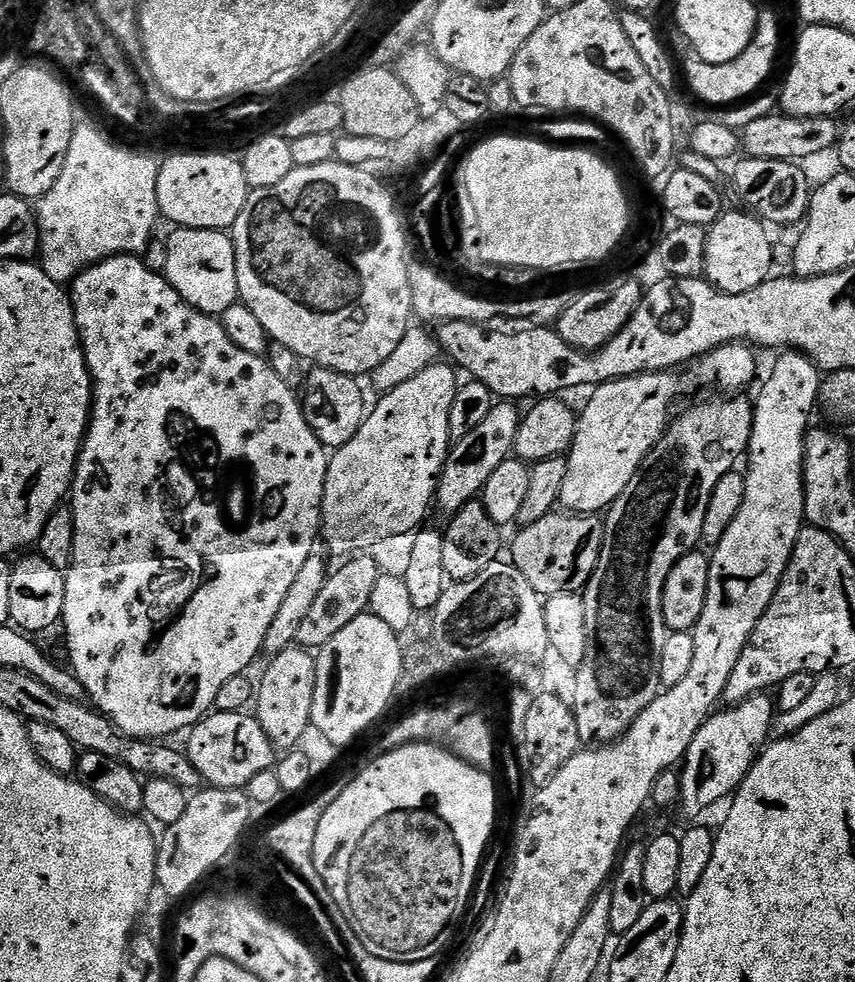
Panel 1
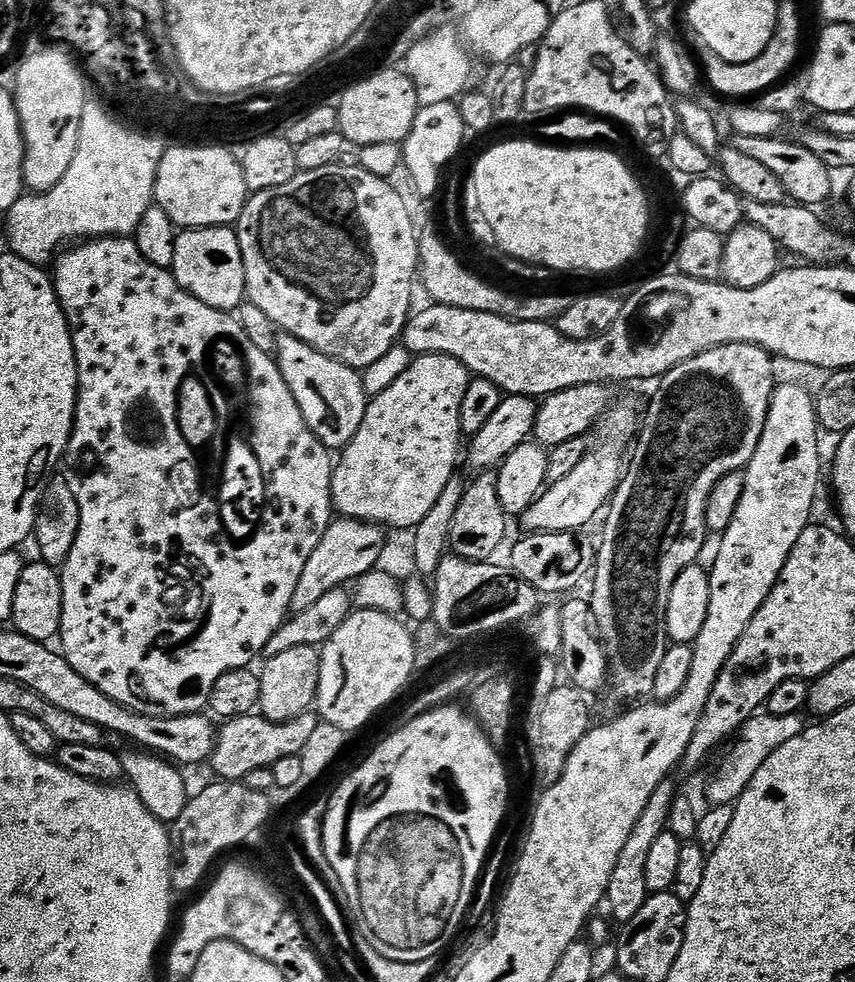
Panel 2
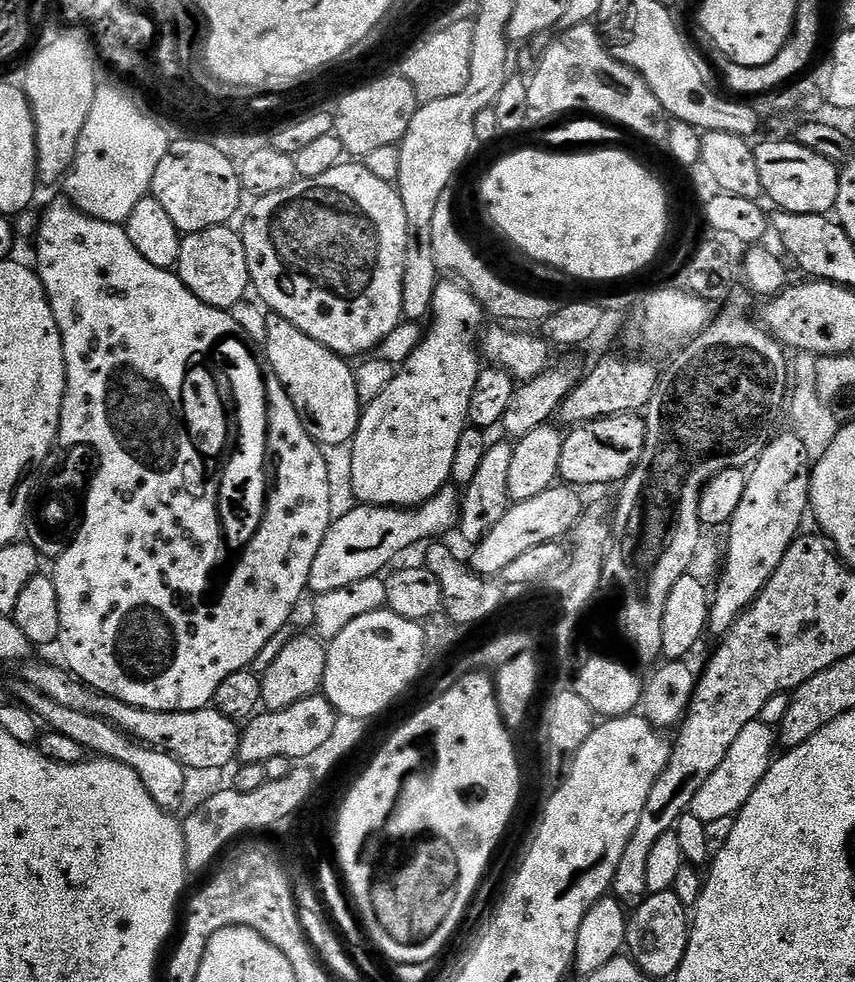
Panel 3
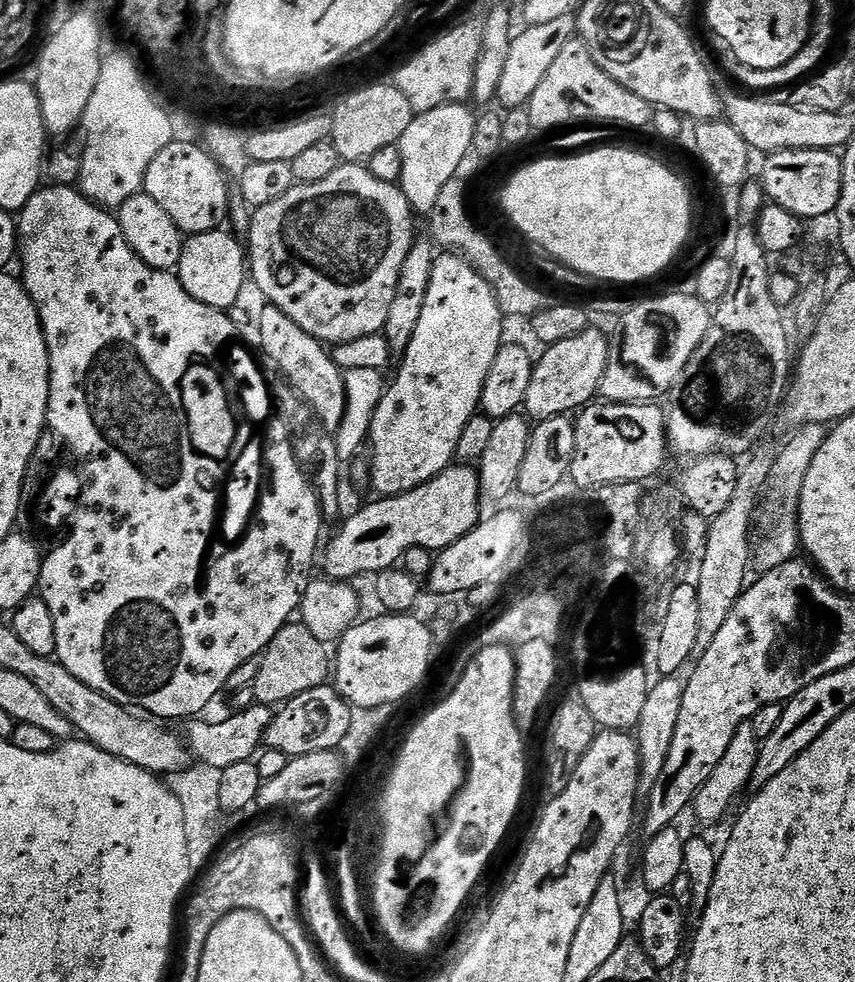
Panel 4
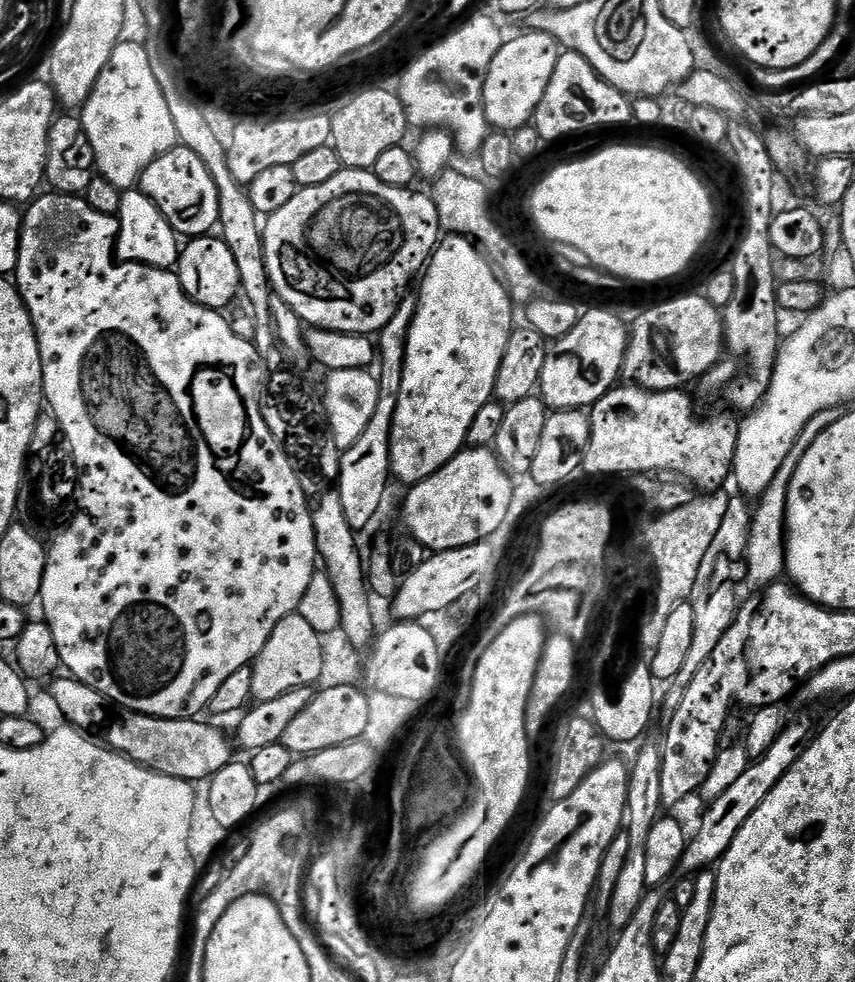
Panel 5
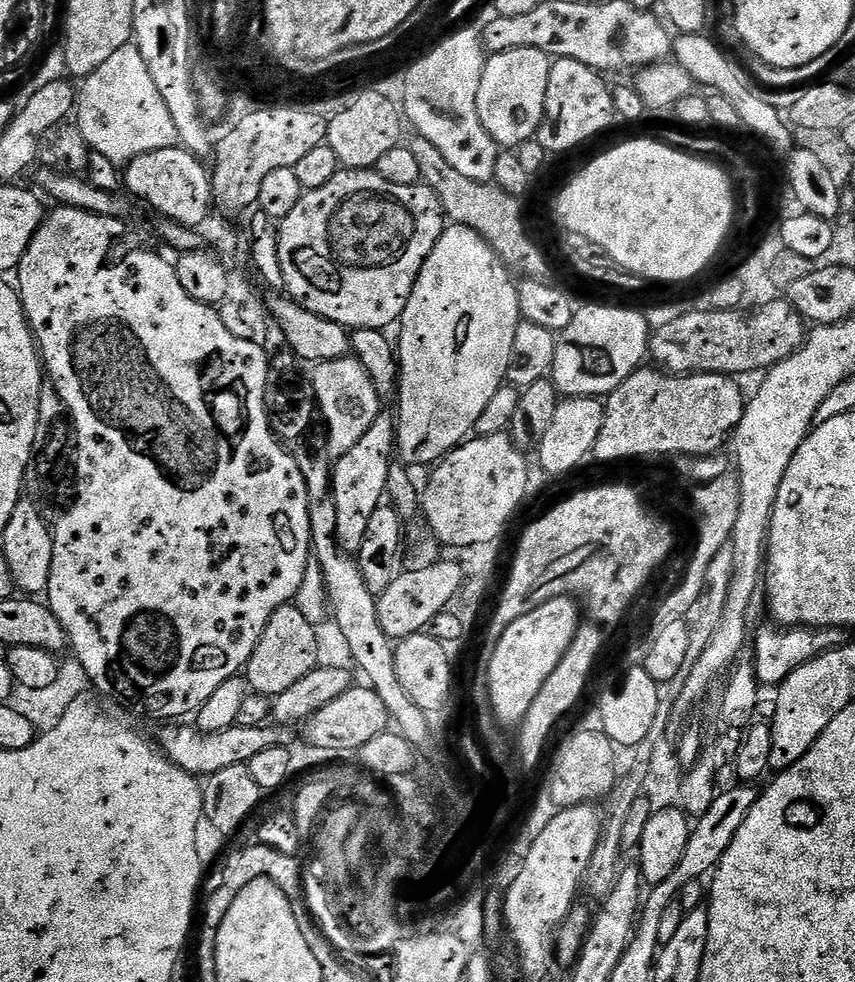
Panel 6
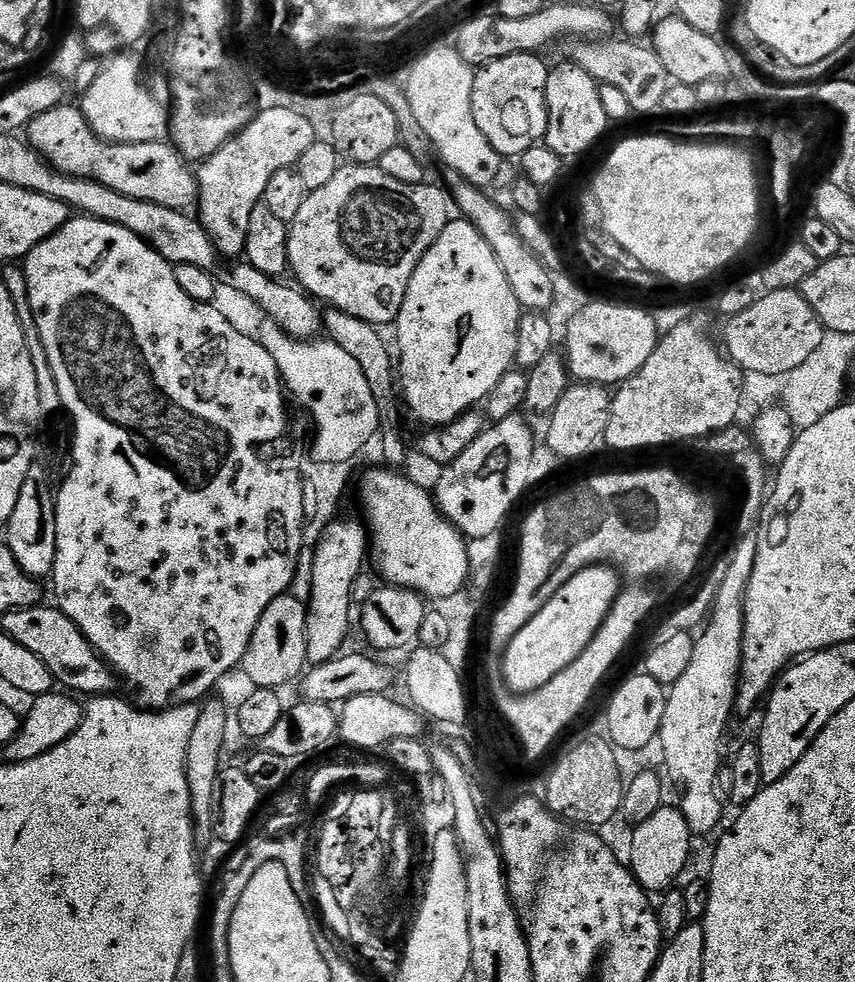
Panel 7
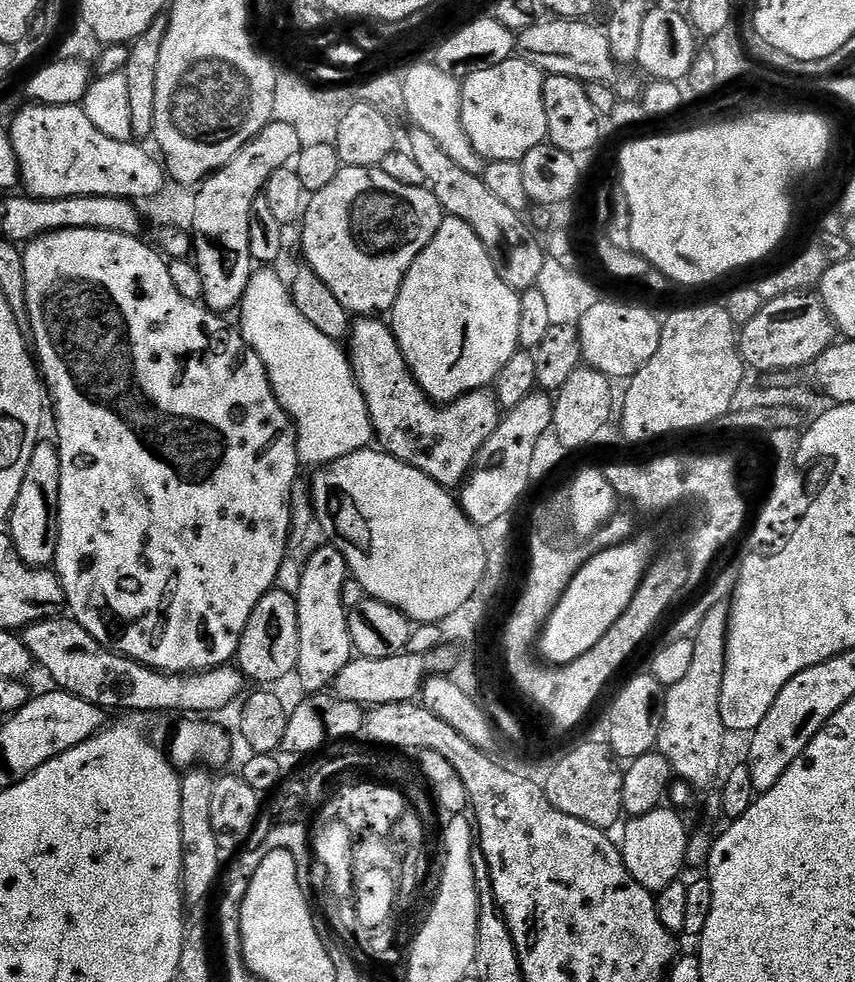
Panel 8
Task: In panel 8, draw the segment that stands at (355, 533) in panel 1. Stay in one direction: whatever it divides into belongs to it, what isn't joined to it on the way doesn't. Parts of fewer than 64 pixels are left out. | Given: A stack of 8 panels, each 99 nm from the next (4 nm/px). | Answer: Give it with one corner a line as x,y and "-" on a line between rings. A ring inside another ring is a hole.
445,215
442,226
438,226
438,234
434,234
422,254
414,258
390,313
390,327
398,346
418,386
431,400
437,404
450,404
467,392
487,389
495,381
502,366
506,366
520,348
520,298
521,293
502,282
486,246
482,246
472,227
458,218

